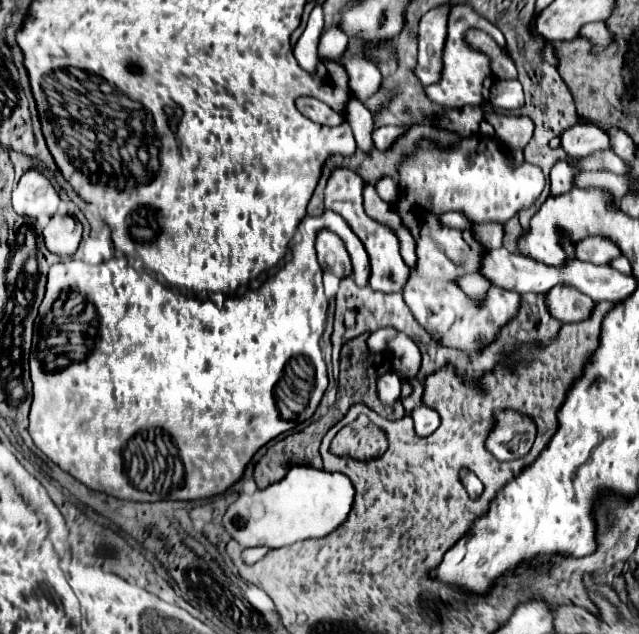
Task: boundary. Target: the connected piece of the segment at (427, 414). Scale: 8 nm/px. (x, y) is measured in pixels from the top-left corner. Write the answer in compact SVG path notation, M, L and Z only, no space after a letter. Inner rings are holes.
M428 406L414 408L412 418L414 418L414 428L416 428L418 436L432 434L438 428L438 422L441 422L439 414L434 408L428 408Z

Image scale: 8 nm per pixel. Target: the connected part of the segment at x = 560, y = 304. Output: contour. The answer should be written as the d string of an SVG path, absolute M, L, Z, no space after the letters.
M554 286L548 292L548 298L550 310L554 310L554 314L562 318L562 322L582 322L594 308L594 302L588 296L570 286Z

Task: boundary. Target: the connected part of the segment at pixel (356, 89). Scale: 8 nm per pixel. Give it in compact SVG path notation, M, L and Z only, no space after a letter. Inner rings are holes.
M350 58L346 62L346 72L350 78L350 88L354 96L366 100L370 98L382 82L382 74L378 70L378 64L366 60L366 58Z

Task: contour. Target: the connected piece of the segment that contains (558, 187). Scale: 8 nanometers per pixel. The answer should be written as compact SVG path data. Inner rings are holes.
M566 158L562 162L558 162L552 172L550 172L550 184L552 184L552 196L560 196L566 194L572 188L572 176L574 176L574 168L570 166L572 158Z

